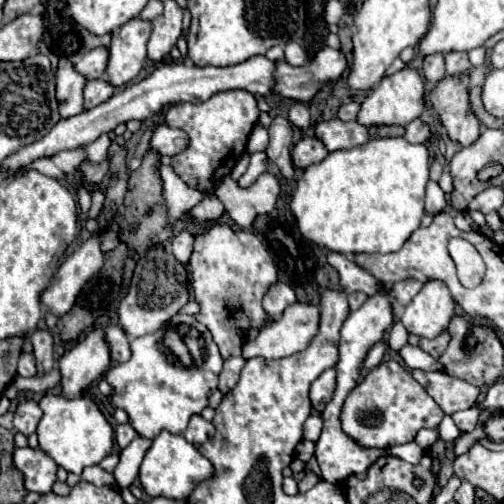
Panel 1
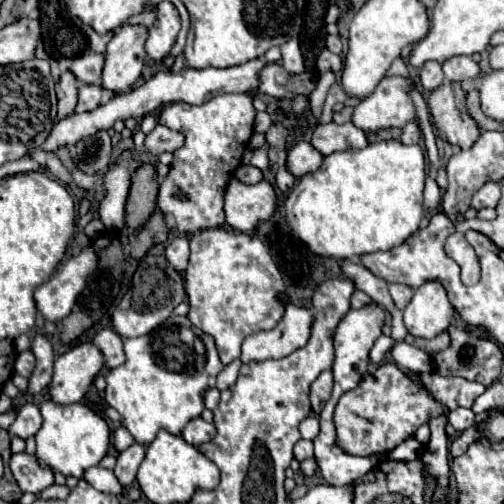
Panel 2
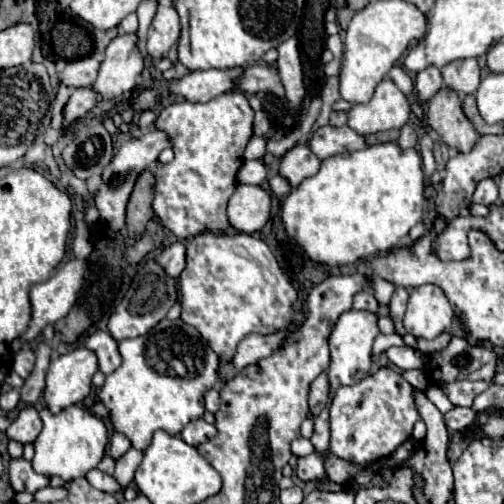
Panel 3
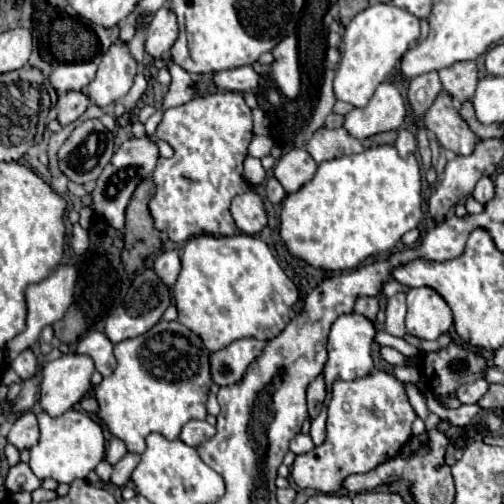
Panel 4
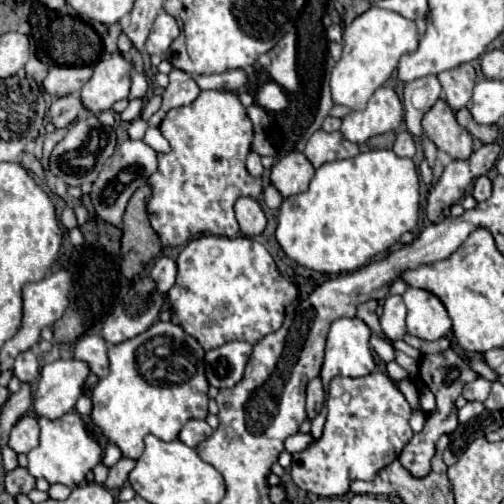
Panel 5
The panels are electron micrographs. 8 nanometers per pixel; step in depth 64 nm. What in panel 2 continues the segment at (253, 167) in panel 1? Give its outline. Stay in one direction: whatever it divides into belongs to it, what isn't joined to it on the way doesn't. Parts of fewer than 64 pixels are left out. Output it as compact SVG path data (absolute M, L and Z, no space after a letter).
M266 143L263 147L258 148L258 150L254 152L254 156L252 156L250 164L258 166L260 170L266 170L266 168L268 168L268 148L268 143Z

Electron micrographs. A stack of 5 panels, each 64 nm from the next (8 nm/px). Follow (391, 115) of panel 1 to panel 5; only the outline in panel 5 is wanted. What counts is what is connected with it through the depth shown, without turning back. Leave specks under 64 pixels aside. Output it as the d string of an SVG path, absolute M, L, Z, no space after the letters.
M378 88L368 100L368 106L350 112L342 118L342 136L354 144L364 144L368 138L396 130L402 124L402 102L392 88Z

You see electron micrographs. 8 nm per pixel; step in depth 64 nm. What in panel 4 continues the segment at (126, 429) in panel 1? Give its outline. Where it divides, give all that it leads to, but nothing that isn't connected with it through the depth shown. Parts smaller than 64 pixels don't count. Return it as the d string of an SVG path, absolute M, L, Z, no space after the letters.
M112 438L110 444L108 444L108 450L106 450L106 460L114 466L122 456L126 454L126 448L124 448L124 442L122 440L116 440Z

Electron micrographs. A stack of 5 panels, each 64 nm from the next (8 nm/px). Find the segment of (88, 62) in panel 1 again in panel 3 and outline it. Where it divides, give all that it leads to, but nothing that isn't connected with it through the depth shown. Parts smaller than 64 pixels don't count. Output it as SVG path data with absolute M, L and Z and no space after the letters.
M84 58L68 62L60 74L60 84L70 88L90 88L98 76L100 62L96 58Z

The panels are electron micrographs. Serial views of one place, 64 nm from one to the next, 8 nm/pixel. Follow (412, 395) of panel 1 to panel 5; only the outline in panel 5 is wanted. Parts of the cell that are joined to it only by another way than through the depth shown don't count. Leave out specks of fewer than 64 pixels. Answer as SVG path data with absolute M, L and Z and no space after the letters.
M382 372L360 378L336 376L328 388L328 418L322 438L292 456L292 478L298 488L320 498L342 498L354 480L374 480L376 474L394 462L414 436L408 416L408 400Z

